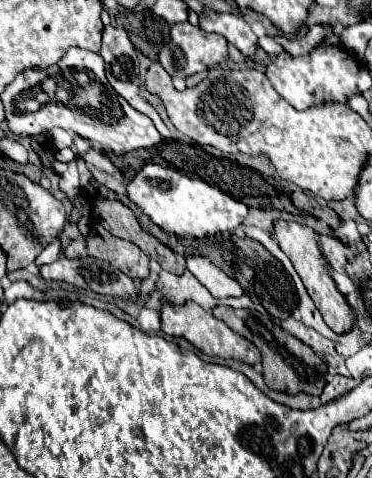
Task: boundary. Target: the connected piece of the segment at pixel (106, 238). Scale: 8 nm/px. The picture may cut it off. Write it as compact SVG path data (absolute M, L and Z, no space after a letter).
M97 226L97 236L89 234L87 238L69 242L65 256L97 256L131 278L145 278L149 274L149 258L133 242L115 238L101 226Z

